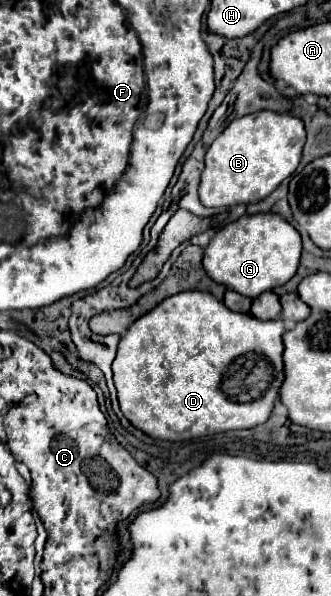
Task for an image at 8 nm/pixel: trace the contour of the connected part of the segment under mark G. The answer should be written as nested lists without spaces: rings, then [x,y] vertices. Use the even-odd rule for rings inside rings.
[[[245,214],[223,226],[205,248],[203,266],[207,274],[235,292],[257,298],[259,294],[289,282],[299,266],[301,236],[281,214]]]

